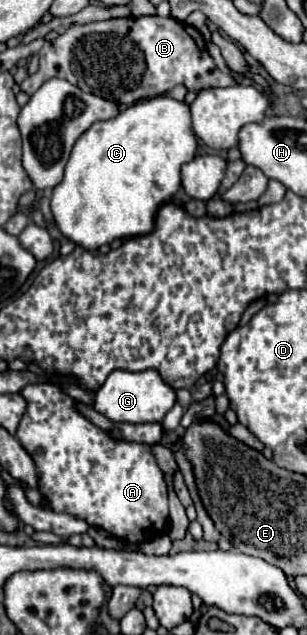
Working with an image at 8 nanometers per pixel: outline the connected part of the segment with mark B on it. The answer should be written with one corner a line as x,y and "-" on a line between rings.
140,16
140,18
112,18
106,22
90,22
90,24
70,24
70,28
60,34
56,40
46,42
38,50
40,68
34,76
28,76
20,88
26,94
34,94
48,78
64,78
78,86
84,92
114,100
118,104
132,104
144,98
154,98
160,94
166,94
178,84
186,84
188,90
198,90
204,86
232,86
236,84
234,78
228,74
222,74
212,56
206,50
202,34
186,24
178,22
174,18
160,18
160,16

